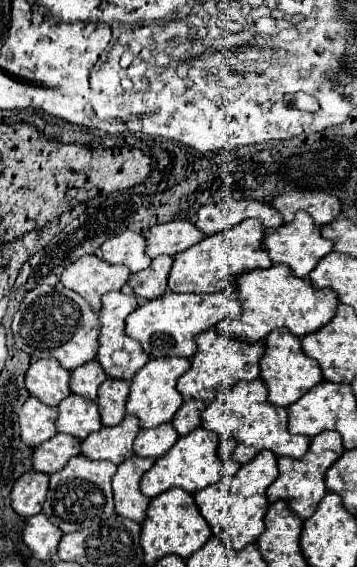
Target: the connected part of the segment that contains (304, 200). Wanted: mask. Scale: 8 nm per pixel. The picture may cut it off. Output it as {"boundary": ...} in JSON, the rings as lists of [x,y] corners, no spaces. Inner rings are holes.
{"boundary":[[[311,190],[311,192],[287,192],[277,196],[271,202],[283,216],[285,222],[291,222],[297,210],[305,210],[313,216],[317,226],[333,222],[341,214],[341,200],[333,194]]]}

